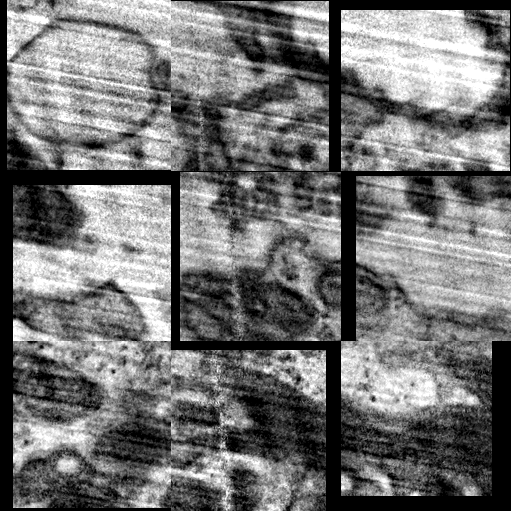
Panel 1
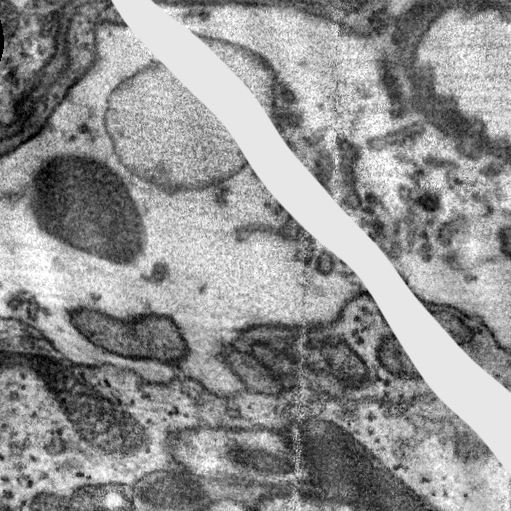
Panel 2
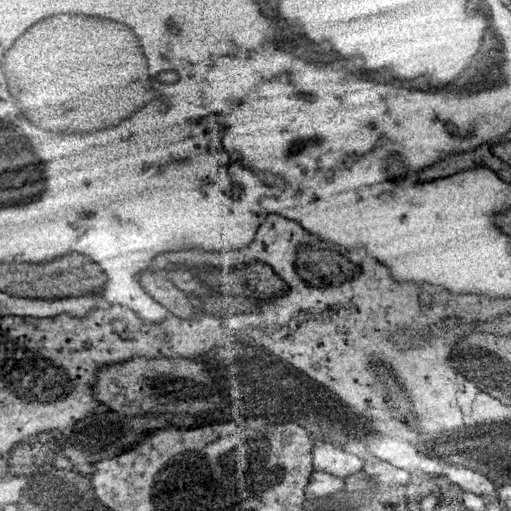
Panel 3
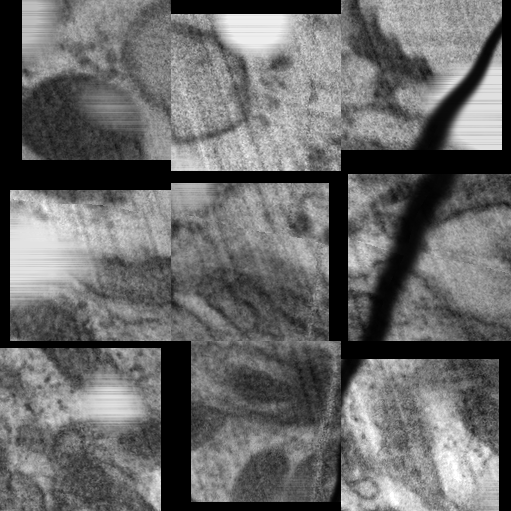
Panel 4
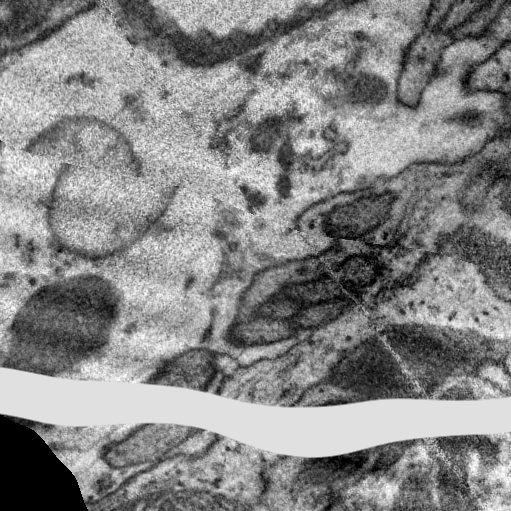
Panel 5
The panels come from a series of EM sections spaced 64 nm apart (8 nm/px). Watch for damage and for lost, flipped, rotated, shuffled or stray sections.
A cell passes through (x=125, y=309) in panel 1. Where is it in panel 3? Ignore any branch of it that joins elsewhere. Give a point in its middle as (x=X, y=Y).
(x=74, y=274)

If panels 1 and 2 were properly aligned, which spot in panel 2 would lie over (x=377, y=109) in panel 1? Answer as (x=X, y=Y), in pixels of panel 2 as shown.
(x=496, y=158)

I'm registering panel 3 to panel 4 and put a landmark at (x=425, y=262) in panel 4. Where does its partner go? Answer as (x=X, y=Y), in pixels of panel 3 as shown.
(x=374, y=234)

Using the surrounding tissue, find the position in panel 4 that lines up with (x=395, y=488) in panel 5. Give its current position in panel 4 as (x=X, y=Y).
(x=269, y=443)

